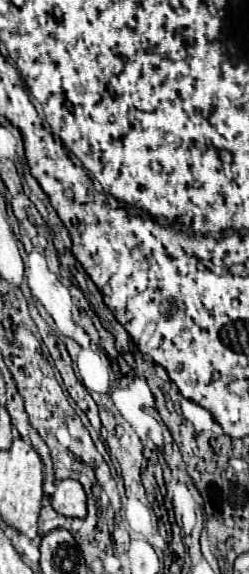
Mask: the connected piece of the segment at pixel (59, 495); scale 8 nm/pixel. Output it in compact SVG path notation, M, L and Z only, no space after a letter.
M73 478L57 482L57 490L51 496L51 506L57 514L69 516L69 518L85 518L87 506L85 506L83 486Z

